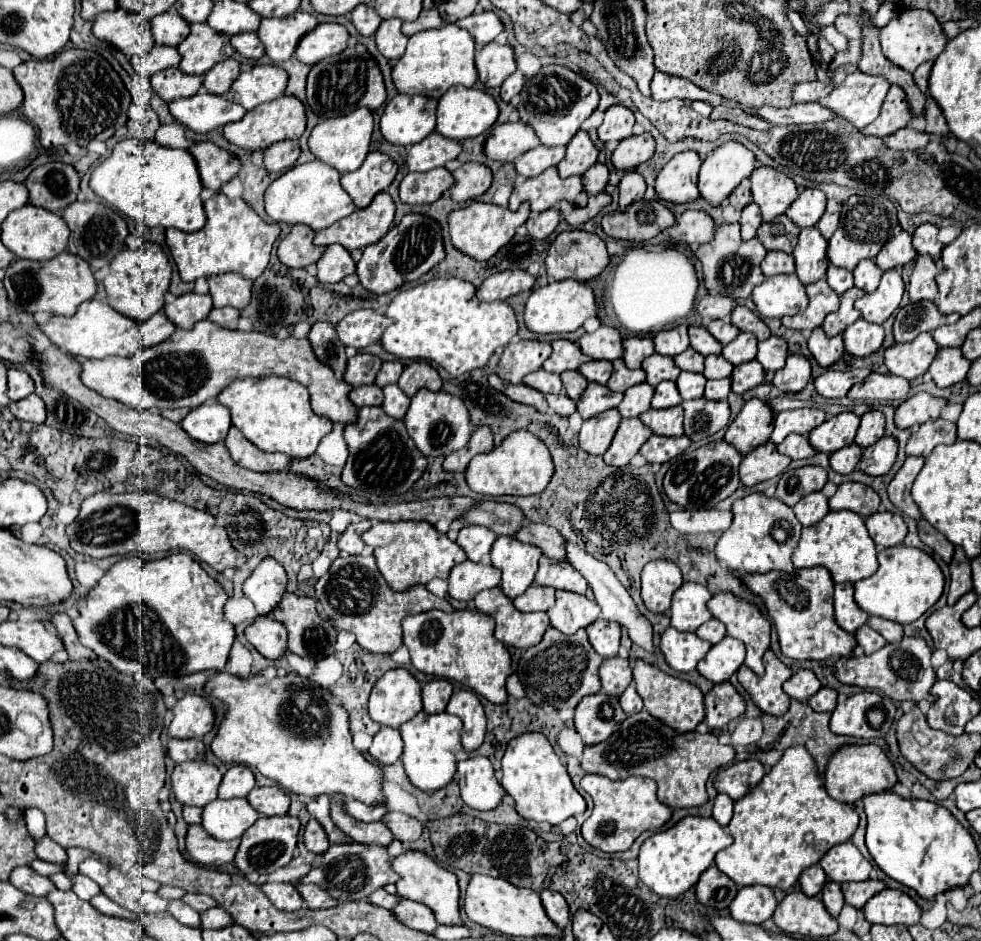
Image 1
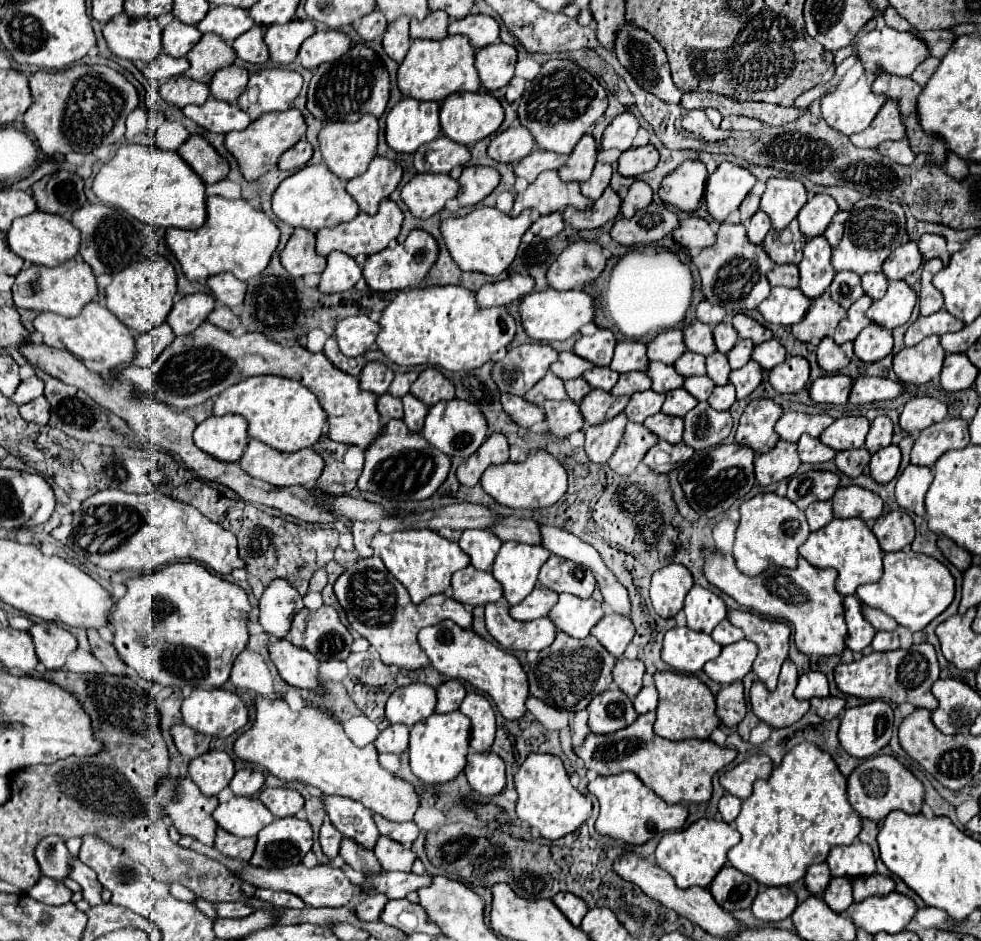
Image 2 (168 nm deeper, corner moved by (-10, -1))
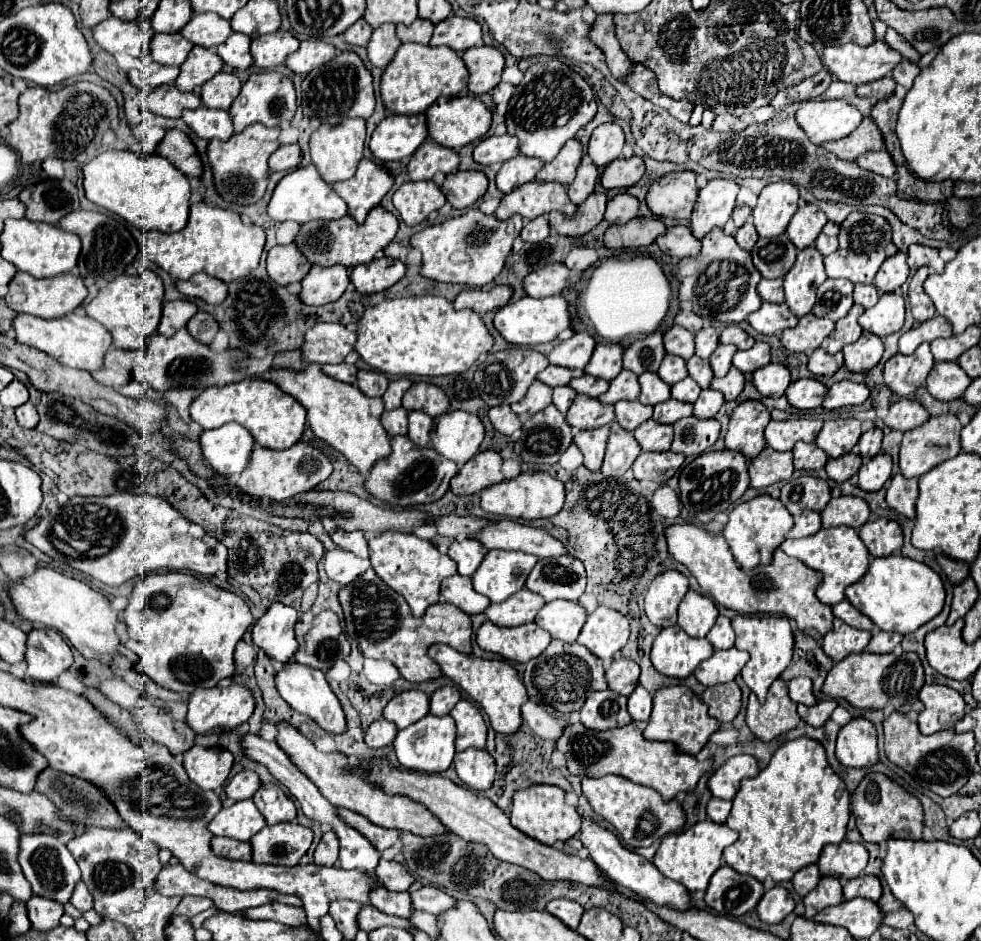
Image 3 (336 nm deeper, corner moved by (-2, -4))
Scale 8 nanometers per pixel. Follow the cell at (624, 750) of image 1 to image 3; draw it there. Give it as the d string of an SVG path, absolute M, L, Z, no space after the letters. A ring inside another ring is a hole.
M631 722L629 726L617 728L617 730L603 730L593 732L585 726L573 724L567 726L563 736L557 740L557 750L565 754L567 758L567 770L577 776L589 776L589 778L601 778L607 774L619 774L635 784L649 786L657 790L665 802L673 800L677 792L691 792L695 790L699 778L713 768L713 758L697 760L695 756L689 756L673 742L649 742L641 736L647 722Z

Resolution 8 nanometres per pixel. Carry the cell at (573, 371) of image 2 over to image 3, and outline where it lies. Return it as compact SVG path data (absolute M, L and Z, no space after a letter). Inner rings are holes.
M547 366L543 372L537 374L537 380L545 382L547 386L555 388L555 386L565 386L571 378L575 376L581 376L583 372L581 370L571 370L571 368L561 368L561 366Z

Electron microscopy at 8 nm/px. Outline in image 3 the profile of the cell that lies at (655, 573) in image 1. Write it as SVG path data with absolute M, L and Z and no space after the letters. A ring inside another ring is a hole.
M667 570L653 578L645 596L645 614L651 624L669 628L677 622L677 606L689 590L687 578L677 570Z

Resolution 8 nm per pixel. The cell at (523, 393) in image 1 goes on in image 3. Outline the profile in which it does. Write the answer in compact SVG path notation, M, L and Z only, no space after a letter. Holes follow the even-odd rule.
M499 404L499 406L491 408L489 420L505 436L511 436L515 430L519 430L523 426L521 420L517 418L517 414L513 414L513 410L509 408L509 404Z

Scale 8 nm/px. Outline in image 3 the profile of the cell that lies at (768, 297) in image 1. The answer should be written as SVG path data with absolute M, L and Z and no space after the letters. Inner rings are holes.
M763 302L761 308L755 310L747 320L761 334L781 334L785 328L793 328L799 322L797 316L789 312L785 302Z

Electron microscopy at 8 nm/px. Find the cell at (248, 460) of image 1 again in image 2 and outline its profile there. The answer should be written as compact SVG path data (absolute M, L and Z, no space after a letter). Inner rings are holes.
M251 439L239 465L255 479L261 479L261 481L275 485L275 487L287 487L287 485L305 485L305 483L317 481L323 467L325 467L325 461L313 447L301 449L297 453L281 453L281 451L273 451L269 445L265 445L257 439Z

